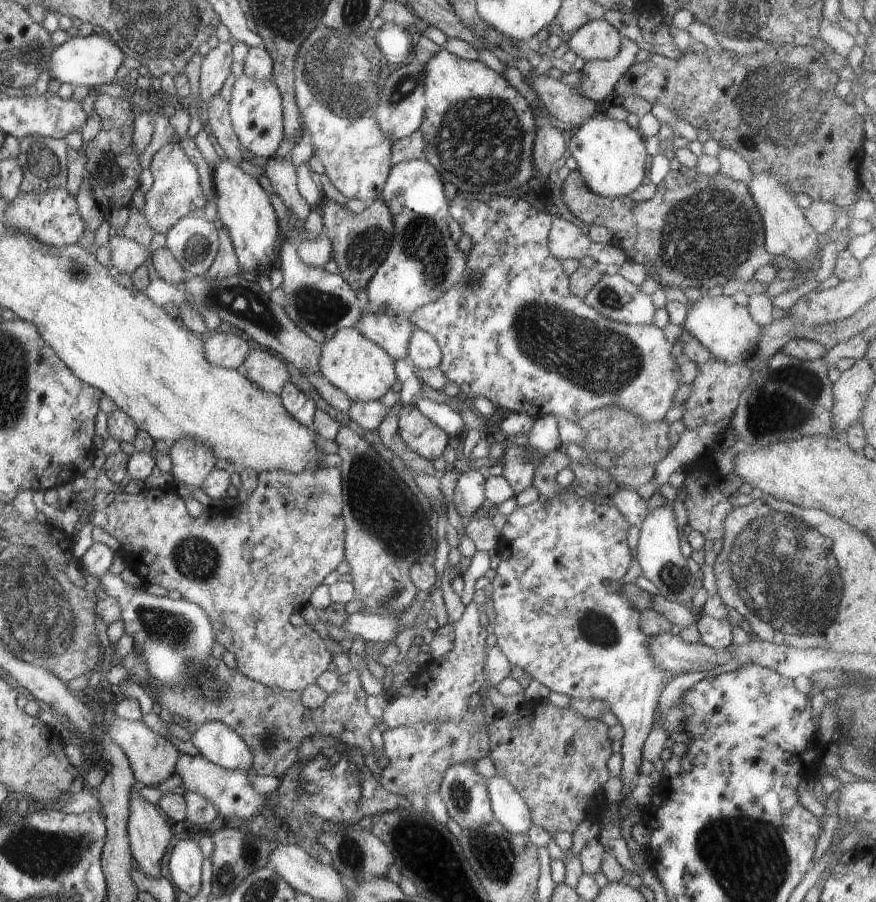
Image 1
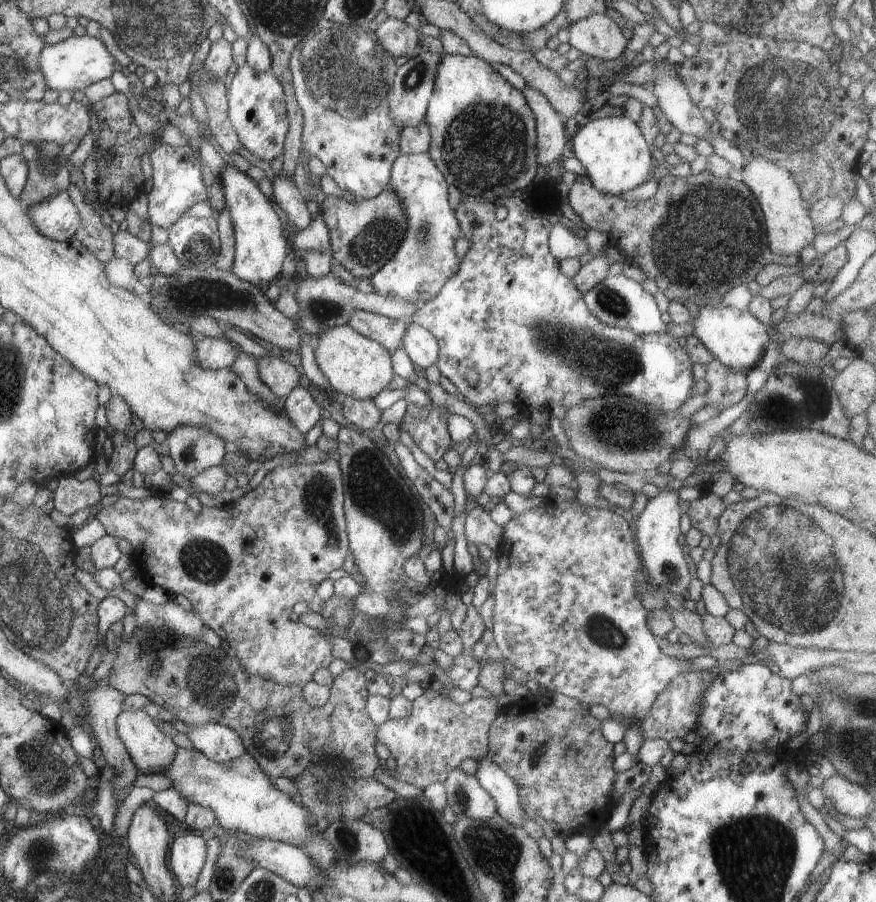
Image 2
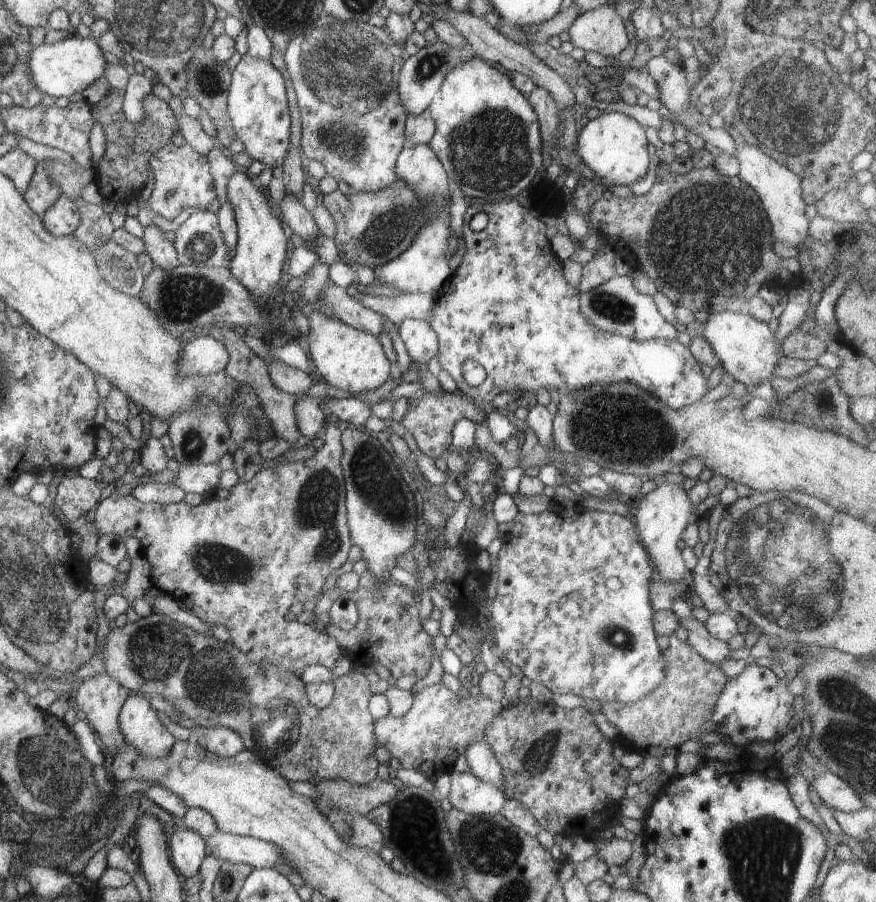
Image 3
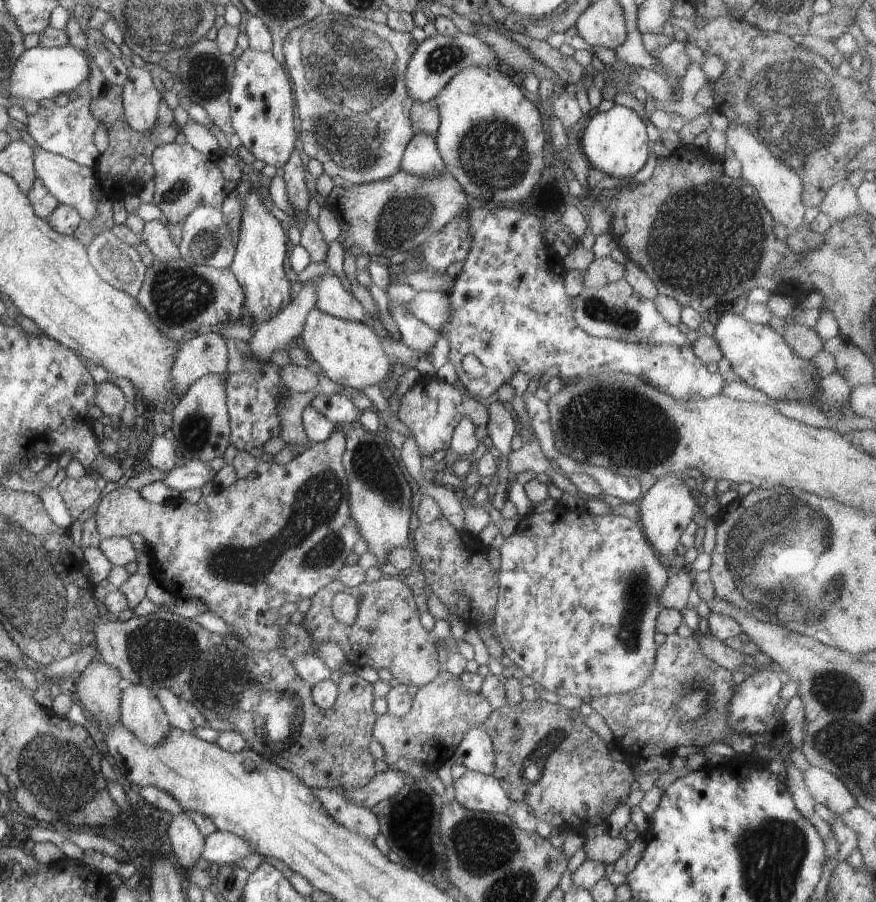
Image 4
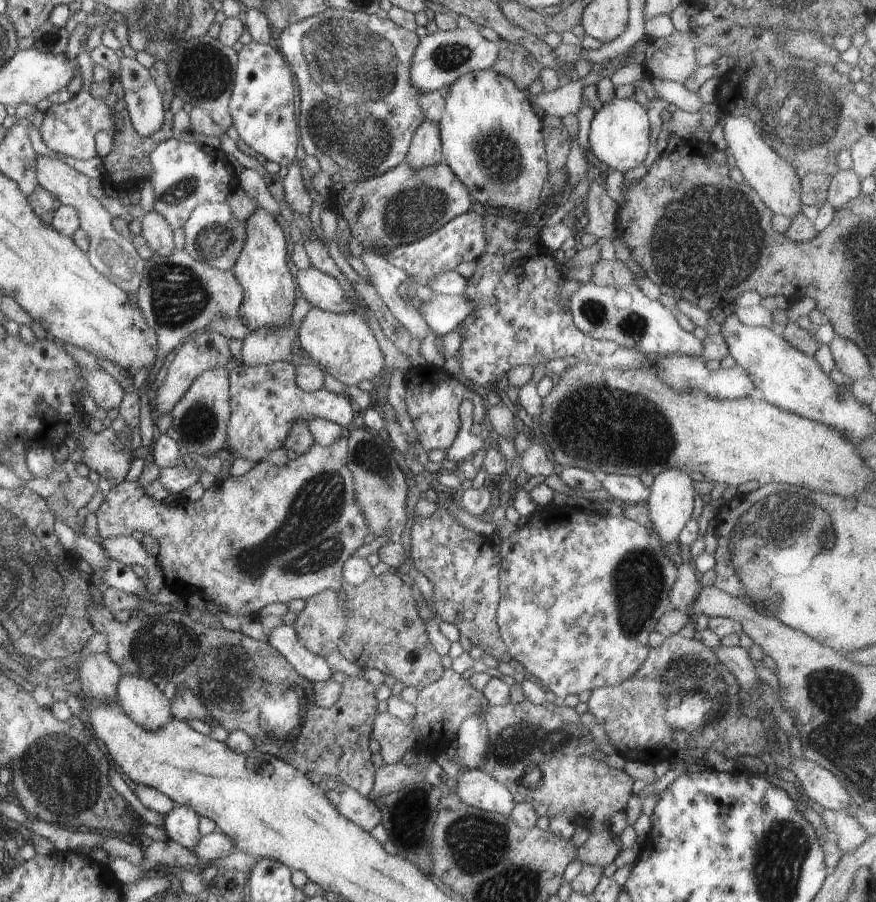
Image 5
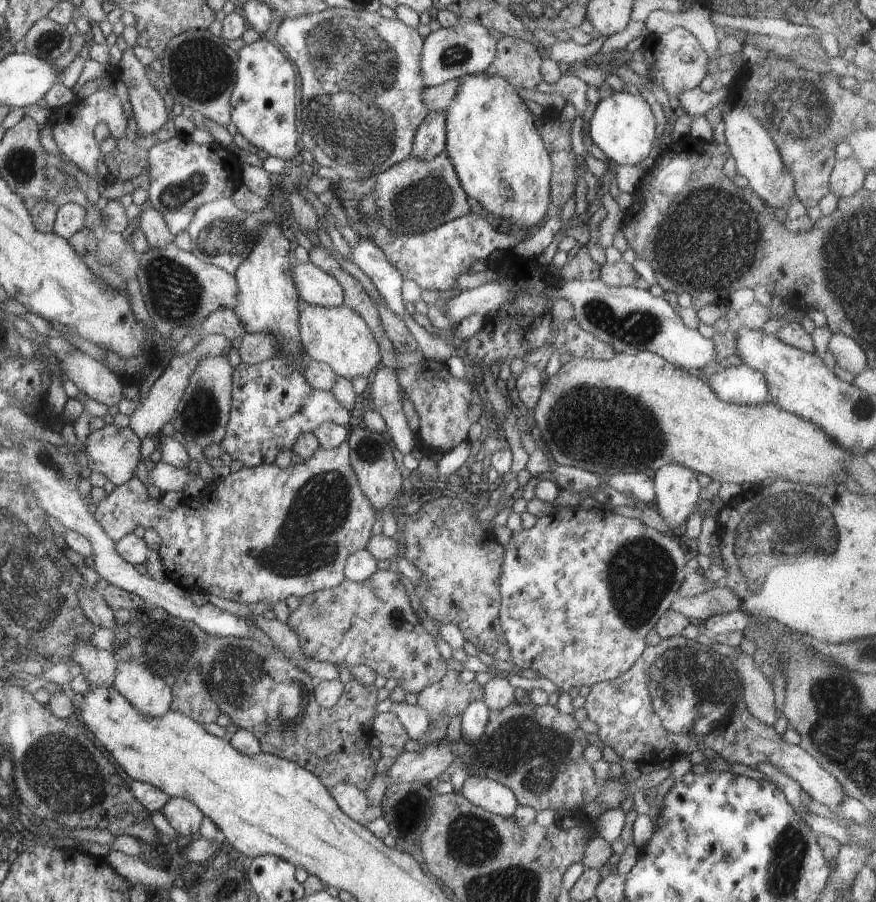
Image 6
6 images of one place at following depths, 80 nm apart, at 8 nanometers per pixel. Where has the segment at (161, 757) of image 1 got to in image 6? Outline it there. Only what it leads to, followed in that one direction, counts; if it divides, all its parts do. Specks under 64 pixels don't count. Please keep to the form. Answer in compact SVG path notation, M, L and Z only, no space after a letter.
M138 660L118 662L113 688L128 697L146 716L164 716L171 710L172 688Z

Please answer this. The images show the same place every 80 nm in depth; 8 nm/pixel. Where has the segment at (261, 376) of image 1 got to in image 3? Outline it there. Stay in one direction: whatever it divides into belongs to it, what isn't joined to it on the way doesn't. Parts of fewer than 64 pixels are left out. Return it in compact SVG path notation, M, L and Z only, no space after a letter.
M278 360L268 365L268 375L272 384L284 393L302 394L316 383L315 376L304 370L291 368Z

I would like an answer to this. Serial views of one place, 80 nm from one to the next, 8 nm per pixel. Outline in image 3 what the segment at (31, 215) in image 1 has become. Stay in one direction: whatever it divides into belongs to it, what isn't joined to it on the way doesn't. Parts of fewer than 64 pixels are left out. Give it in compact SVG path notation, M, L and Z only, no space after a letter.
M60 196L58 200L41 215L46 229L54 236L71 236L80 227L81 212L77 204L68 198Z

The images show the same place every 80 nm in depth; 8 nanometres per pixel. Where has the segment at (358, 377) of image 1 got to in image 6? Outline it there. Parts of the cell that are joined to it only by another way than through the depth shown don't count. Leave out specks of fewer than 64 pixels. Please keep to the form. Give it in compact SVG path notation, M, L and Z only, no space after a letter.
M302 304L300 310L300 343L305 351L305 359L328 364L334 370L334 374L350 381L358 376L369 376L381 365L380 346L360 314L345 305L336 306L336 308L323 308L317 305Z

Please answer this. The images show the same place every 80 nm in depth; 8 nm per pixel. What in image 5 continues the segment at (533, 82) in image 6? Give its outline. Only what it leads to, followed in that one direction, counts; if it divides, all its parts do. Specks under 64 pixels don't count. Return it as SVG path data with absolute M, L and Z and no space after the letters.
M500 39L497 42L498 57L491 67L496 74L506 76L518 89L527 89L532 82L540 78L540 62L520 44Z

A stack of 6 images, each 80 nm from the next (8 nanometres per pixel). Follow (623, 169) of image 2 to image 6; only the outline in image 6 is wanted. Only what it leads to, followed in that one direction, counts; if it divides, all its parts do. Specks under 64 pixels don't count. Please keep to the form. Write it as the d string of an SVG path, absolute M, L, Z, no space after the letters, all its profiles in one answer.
M614 92L611 97L600 100L590 120L590 139L604 152L613 166L636 166L645 160L656 138L656 118L651 106L642 98L624 92Z

